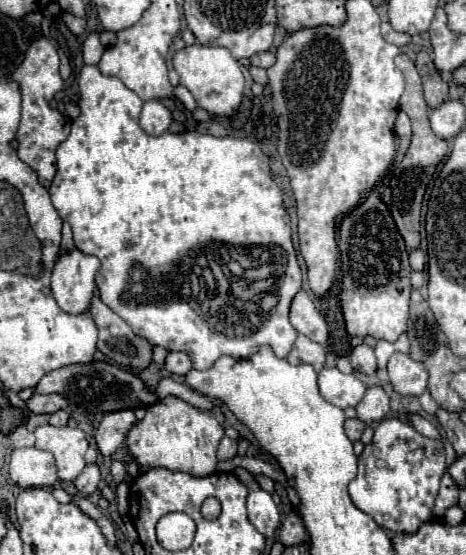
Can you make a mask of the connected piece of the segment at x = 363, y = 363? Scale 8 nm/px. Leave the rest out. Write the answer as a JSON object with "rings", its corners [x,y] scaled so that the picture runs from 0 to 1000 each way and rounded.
{"rings":[[[775,620],[766,623],[758,634],[753,634],[753,656],[766,670],[779,670],[779,674],[800,674],[809,667],[809,649],[805,649],[805,638],[800,638],[800,627],[788,623],[788,620]]]}

